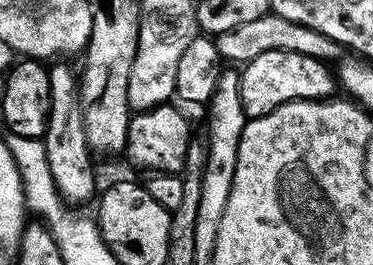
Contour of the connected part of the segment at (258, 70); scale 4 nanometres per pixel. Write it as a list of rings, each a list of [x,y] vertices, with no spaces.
[[[268,51],[267,53],[259,53],[254,57],[254,59],[248,60],[244,64],[245,72],[242,70],[239,75],[239,82],[241,85],[241,107],[245,110],[246,116],[249,119],[254,119],[255,117],[259,117],[260,115],[264,115],[266,111],[271,107],[277,106],[278,103],[285,103],[289,99],[328,99],[330,96],[334,94],[333,91],[333,83],[335,87],[335,79],[332,74],[329,75],[324,71],[322,60],[313,59],[310,55],[304,55],[303,53],[295,53],[294,51]]]

